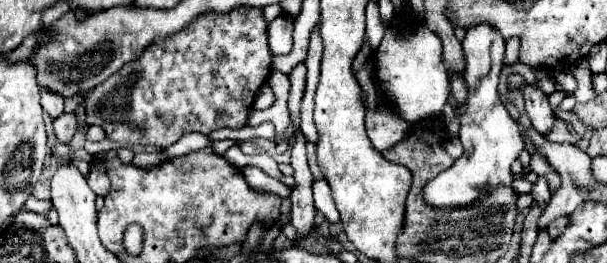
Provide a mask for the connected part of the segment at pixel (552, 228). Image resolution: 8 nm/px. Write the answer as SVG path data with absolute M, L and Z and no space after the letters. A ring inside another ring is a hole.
M564 216L557 218L555 221L552 221L547 227L547 232L551 240L558 238L563 231L565 231L567 225L569 225L569 216Z

